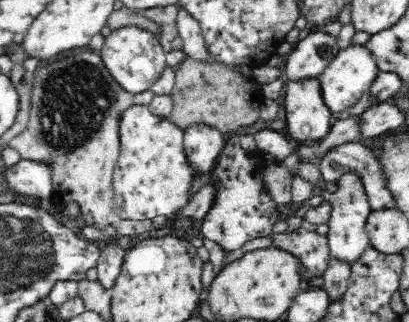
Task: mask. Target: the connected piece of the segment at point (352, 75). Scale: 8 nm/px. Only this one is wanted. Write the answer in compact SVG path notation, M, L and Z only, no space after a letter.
M351 44L346 49L340 49L320 75L322 95L332 114L340 114L354 107L359 97L374 83L379 71L378 62L368 46Z

